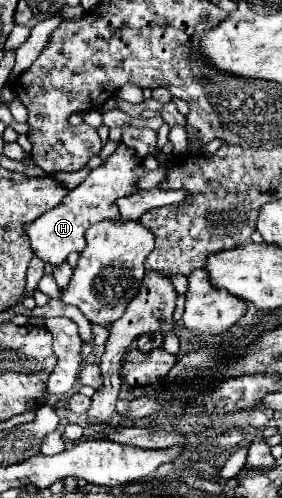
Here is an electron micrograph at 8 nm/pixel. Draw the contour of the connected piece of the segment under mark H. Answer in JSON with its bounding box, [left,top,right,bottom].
[26,142,142,266]

